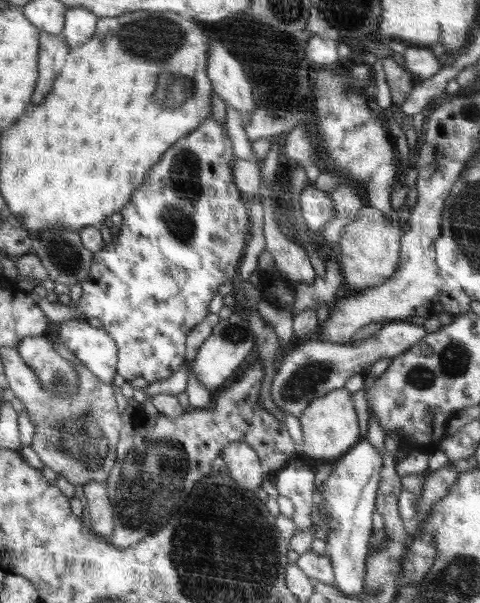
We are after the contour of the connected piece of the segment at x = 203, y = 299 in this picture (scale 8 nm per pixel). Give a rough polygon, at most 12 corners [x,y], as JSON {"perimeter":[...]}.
{"perimeter":[[212,114],[119,212],[76,303],[149,384],[237,278],[249,206]]}

